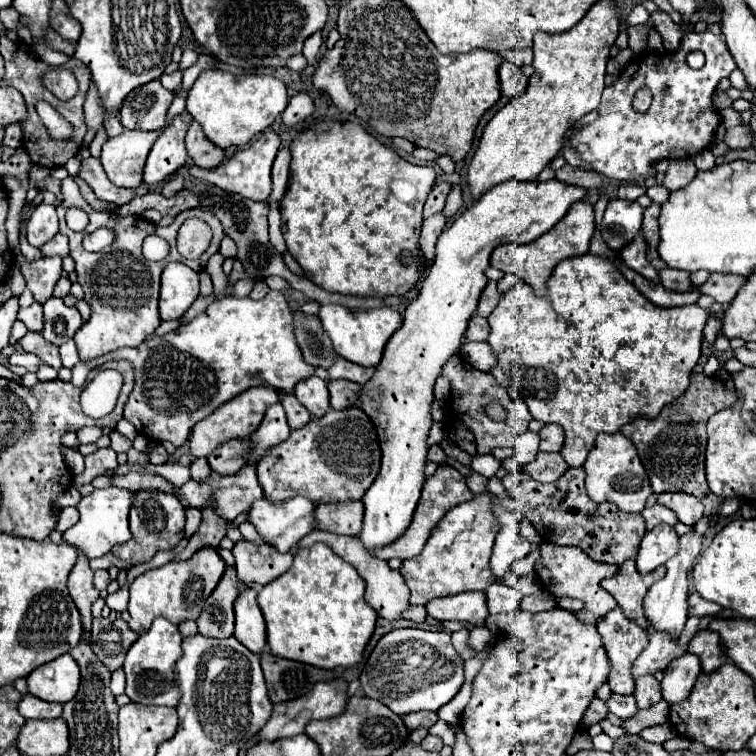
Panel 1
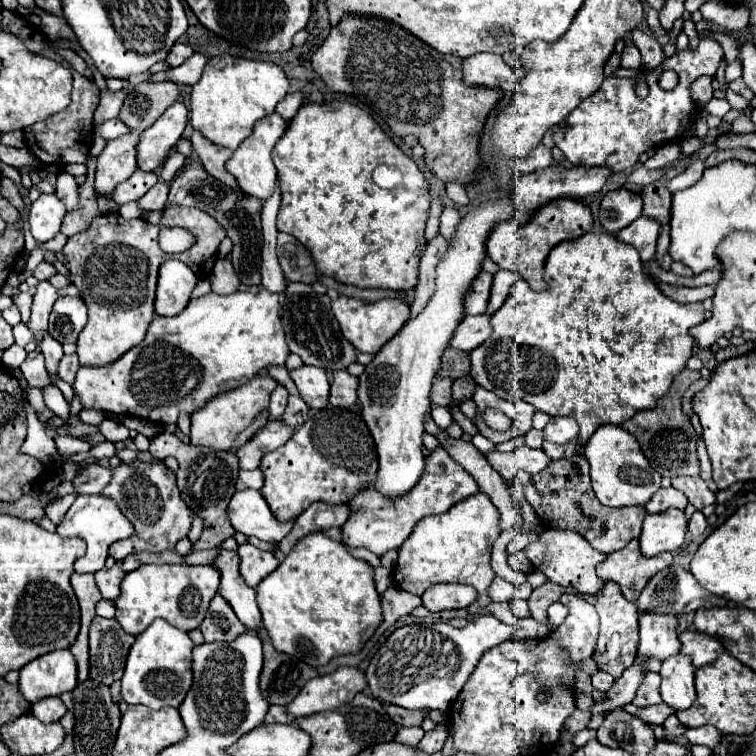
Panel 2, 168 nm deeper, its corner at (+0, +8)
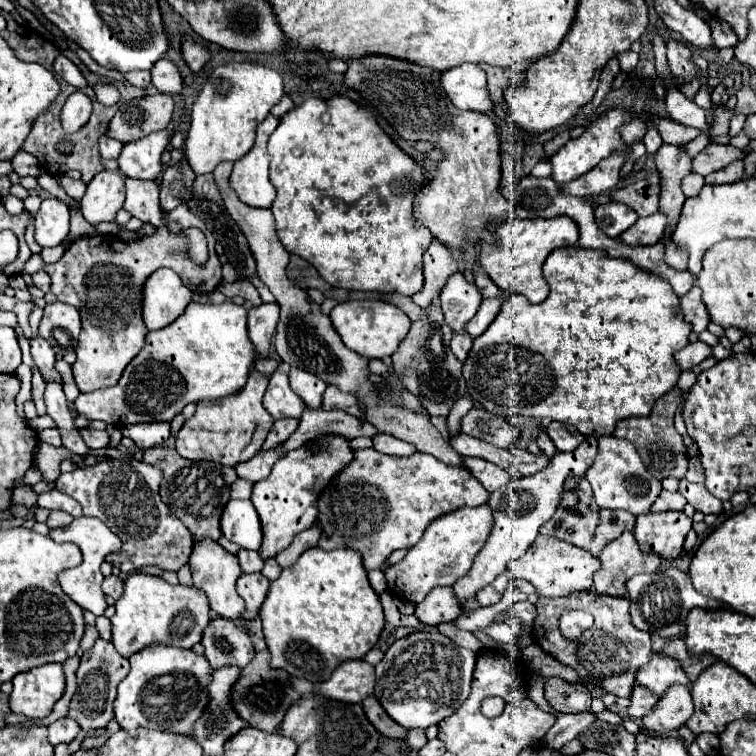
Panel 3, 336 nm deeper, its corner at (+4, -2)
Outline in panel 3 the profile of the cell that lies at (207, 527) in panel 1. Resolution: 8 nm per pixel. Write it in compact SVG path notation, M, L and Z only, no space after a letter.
M151 447L145 451L143 461L155 467L161 467L163 481L161 481L161 499L171 509L175 517L183 521L183 525L193 531L195 539L213 539L217 541L221 537L219 531L219 519L225 503L229 501L229 487L237 479L237 473L233 467L223 467L211 461L189 461L183 459L175 449L171 447Z

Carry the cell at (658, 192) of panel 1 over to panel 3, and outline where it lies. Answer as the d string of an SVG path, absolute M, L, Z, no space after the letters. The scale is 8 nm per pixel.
M689 173L689 175L683 179L683 183L681 183L685 197L695 197L695 195L701 191L703 185L705 185L705 181L703 181L703 177L697 175L697 173Z

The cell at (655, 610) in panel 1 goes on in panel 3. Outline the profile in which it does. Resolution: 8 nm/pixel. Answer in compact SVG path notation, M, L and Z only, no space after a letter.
M651 653L651 659L645 667L641 667L641 671L637 673L637 683L647 687L653 695L663 697L667 693L667 689L675 683L679 685L691 685L691 681L687 679L687 675L681 671L681 665L675 659L665 659L659 653Z

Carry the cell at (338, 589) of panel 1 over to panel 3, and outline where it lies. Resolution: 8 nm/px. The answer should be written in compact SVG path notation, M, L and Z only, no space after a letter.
M313 547L305 551L293 567L283 569L279 579L271 583L259 617L263 621L263 635L271 653L273 667L285 669L291 677L305 677L313 683L327 681L333 669L343 661L363 659L367 651L379 641L385 625L381 601L375 597L375 591L369 585L361 555L357 555L353 549L323 551L321 547Z

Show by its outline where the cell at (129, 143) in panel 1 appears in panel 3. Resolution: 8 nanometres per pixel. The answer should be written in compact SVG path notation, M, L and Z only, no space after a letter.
M101 171L87 185L81 199L81 213L91 225L115 221L125 201L125 179L119 171Z

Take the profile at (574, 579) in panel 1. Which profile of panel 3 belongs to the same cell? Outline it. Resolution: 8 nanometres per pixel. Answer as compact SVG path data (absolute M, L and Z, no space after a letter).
M539 535L533 547L529 547L529 551L521 559L513 559L509 563L509 569L515 577L521 577L533 583L537 589L537 595L565 597L565 595L571 595L573 591L589 589L593 585L593 573L599 569L599 559L589 555L589 551L575 547L573 543L567 543L549 535Z

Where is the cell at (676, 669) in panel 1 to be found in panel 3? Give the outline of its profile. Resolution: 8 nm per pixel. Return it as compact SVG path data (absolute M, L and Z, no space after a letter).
M671 687L663 699L659 699L657 707L649 711L641 719L641 727L659 733L659 737L667 735L669 731L677 731L687 723L693 715L693 701L687 687Z

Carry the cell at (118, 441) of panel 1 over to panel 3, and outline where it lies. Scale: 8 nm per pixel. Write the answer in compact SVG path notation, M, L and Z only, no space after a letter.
M81 429L83 441L89 449L101 449L109 445L109 435L107 431L97 431L97 429Z

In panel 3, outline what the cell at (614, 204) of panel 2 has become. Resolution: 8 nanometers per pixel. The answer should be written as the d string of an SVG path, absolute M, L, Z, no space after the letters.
M609 201L605 205L595 207L595 221L605 235L619 237L625 229L629 229L637 221L637 215L633 215L631 207Z

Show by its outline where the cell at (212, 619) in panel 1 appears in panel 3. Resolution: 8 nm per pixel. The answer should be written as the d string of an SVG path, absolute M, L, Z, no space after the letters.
M223 617L209 621L203 631L201 643L205 647L205 657L213 669L221 669L225 665L243 669L255 655L249 635Z

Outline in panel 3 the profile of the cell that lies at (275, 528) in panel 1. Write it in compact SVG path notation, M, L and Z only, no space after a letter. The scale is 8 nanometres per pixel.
M229 499L221 513L221 533L243 549L257 551L261 547L261 523L249 499Z

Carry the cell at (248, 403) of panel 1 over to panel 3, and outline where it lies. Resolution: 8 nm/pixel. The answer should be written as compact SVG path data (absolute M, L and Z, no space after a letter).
M251 369L245 387L235 395L227 395L225 399L217 401L197 403L195 415L187 419L181 431L177 433L177 451L185 459L193 461L205 459L221 463L225 467L235 467L237 463L249 461L253 455L257 455L275 421L263 407L263 395L267 383L269 383L267 375Z

